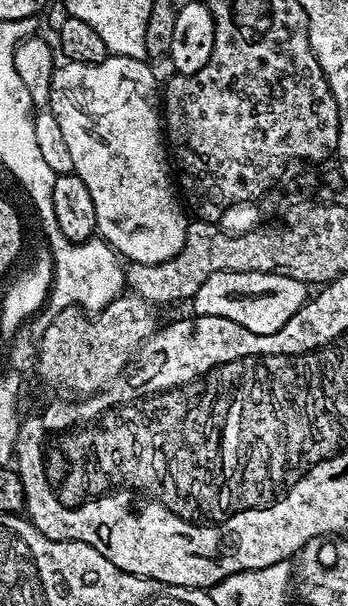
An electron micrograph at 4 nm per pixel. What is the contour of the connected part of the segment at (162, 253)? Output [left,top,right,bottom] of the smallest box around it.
[47,55,190,265]

